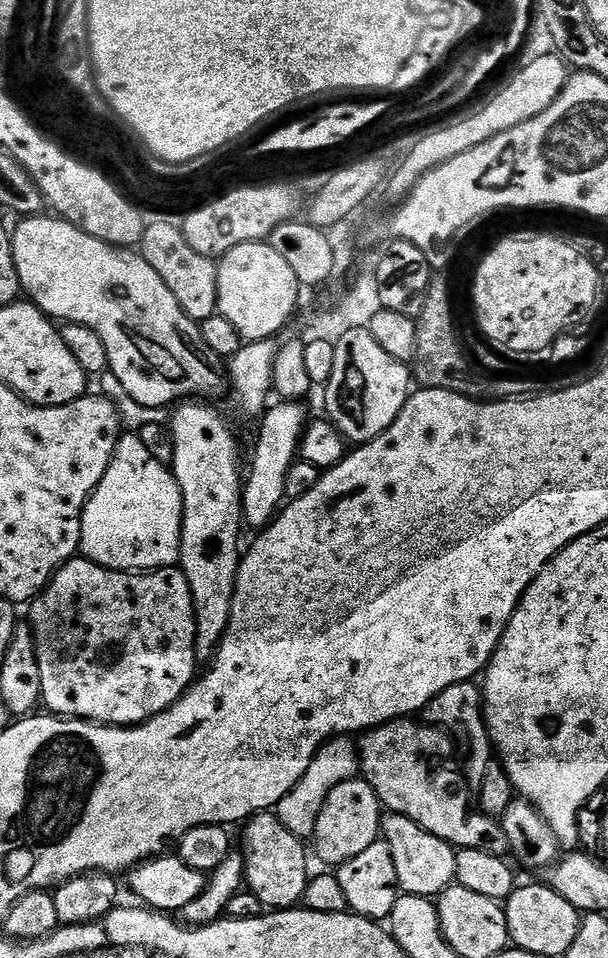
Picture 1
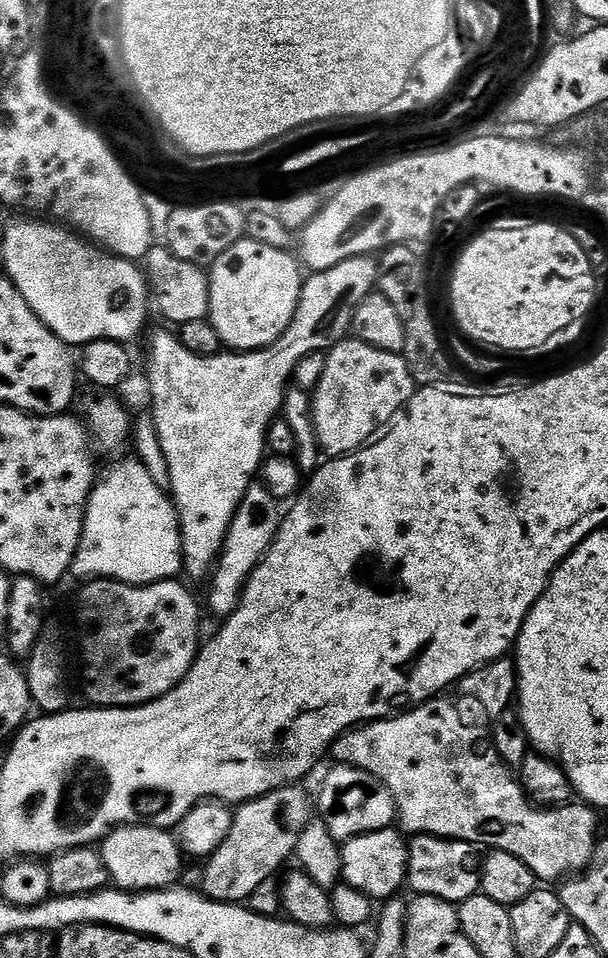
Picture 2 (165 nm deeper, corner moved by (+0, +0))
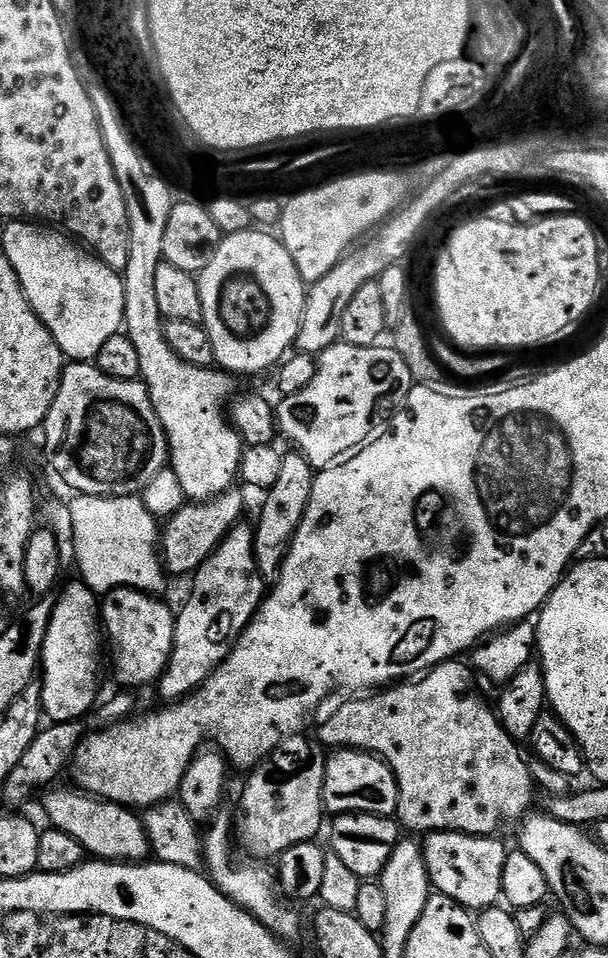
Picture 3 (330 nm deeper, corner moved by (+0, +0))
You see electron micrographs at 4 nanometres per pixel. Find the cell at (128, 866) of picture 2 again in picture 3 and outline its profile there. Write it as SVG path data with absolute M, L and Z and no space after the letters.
M83 791L52 792L44 800L44 812L51 827L70 834L82 842L85 853L97 860L113 862L144 862L149 859L150 847L143 819L123 804L105 802Z

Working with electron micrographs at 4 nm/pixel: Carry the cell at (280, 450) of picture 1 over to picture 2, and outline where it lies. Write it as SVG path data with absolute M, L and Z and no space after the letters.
M259 482L252 483L246 490L238 510L234 514L234 522L230 522L230 530L226 534L224 548L216 560L216 566L210 573L208 584L208 608L219 618L227 618L233 610L240 606L240 596L244 593L244 583L250 574L262 562L262 558L270 550L272 539L280 529L282 519L281 505L264 489Z

